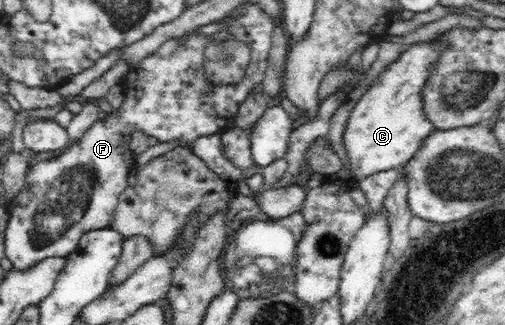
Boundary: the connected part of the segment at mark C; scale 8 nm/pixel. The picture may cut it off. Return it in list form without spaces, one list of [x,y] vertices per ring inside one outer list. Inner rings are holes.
[[[426,43],[412,45],[377,77],[351,110],[342,140],[354,184],[375,173],[402,167],[414,157],[423,139],[435,130],[422,112],[420,89],[430,77],[432,61],[438,59],[440,51]]]

